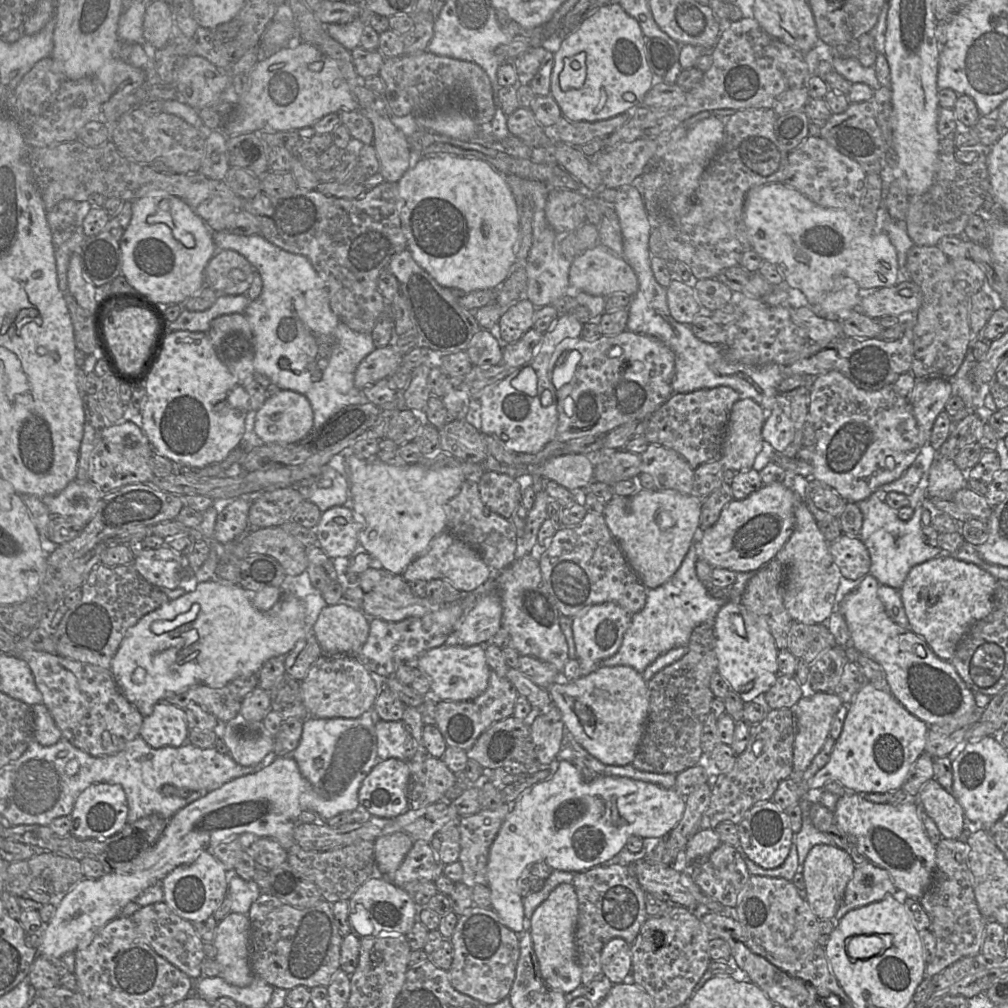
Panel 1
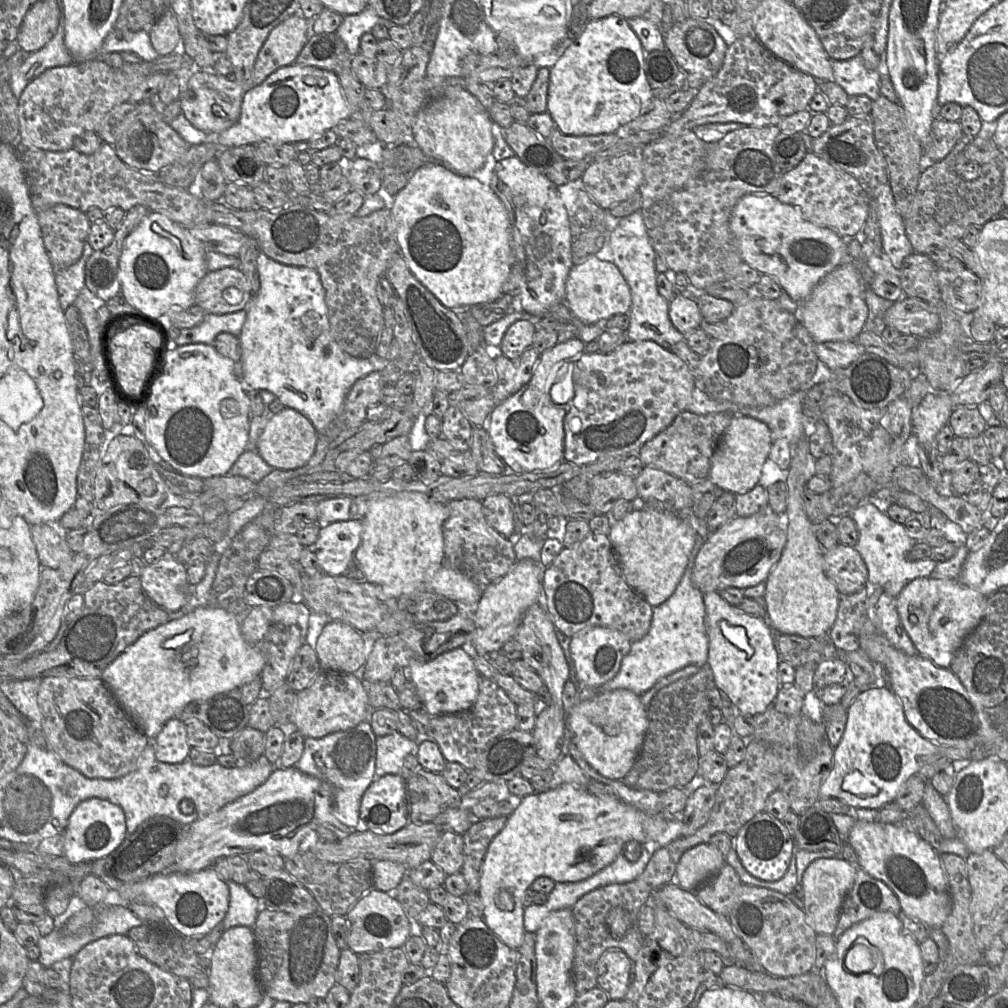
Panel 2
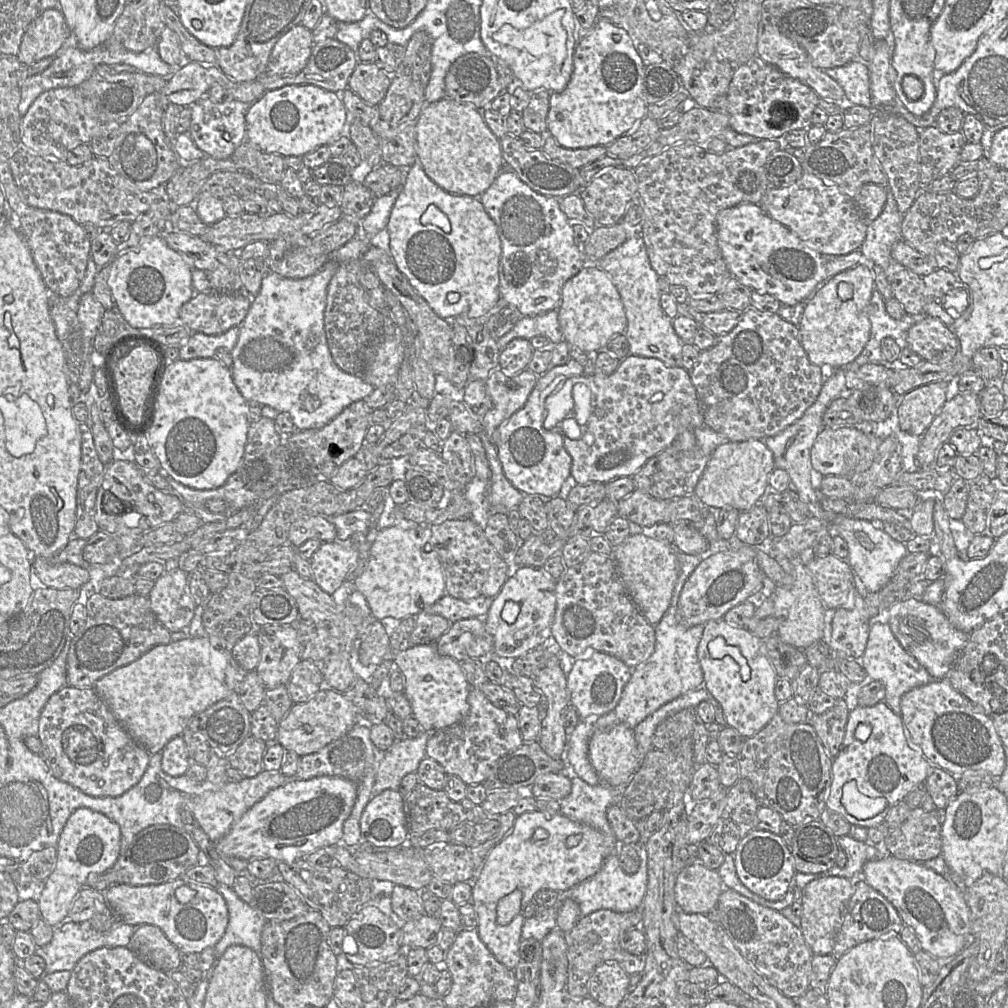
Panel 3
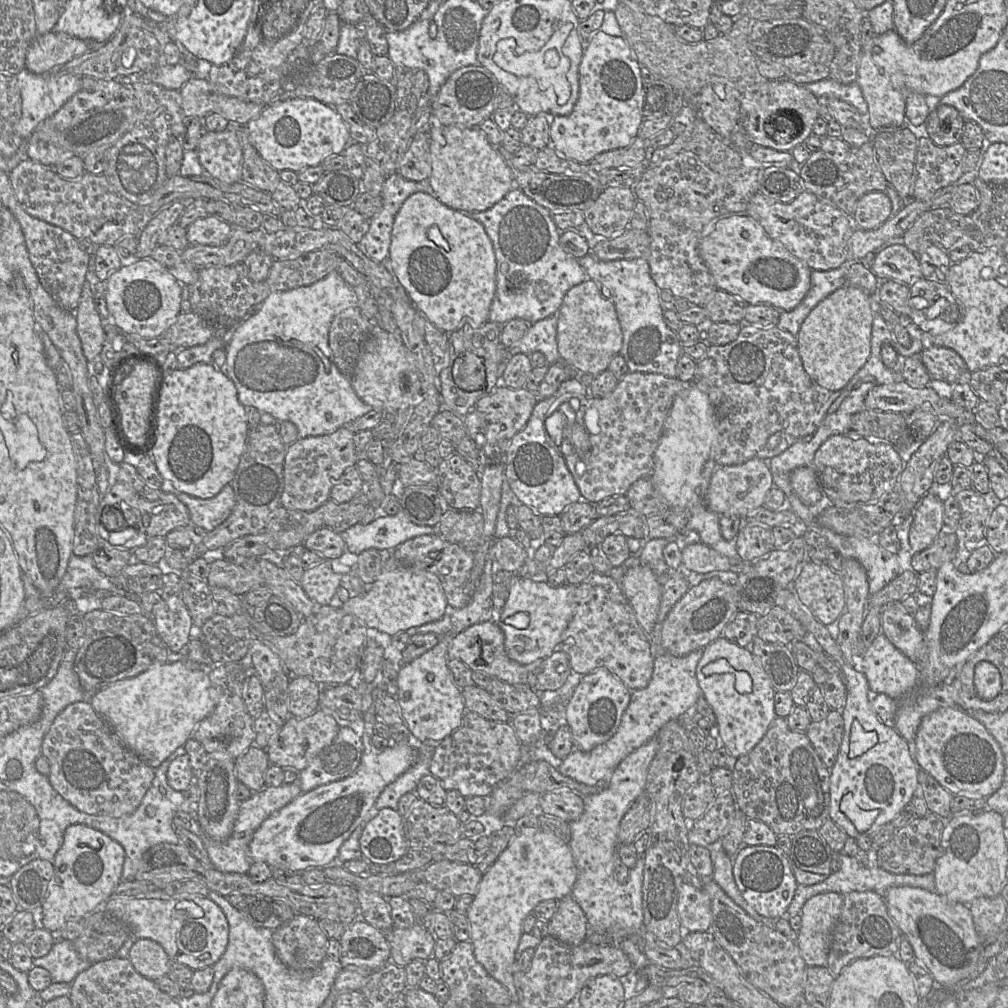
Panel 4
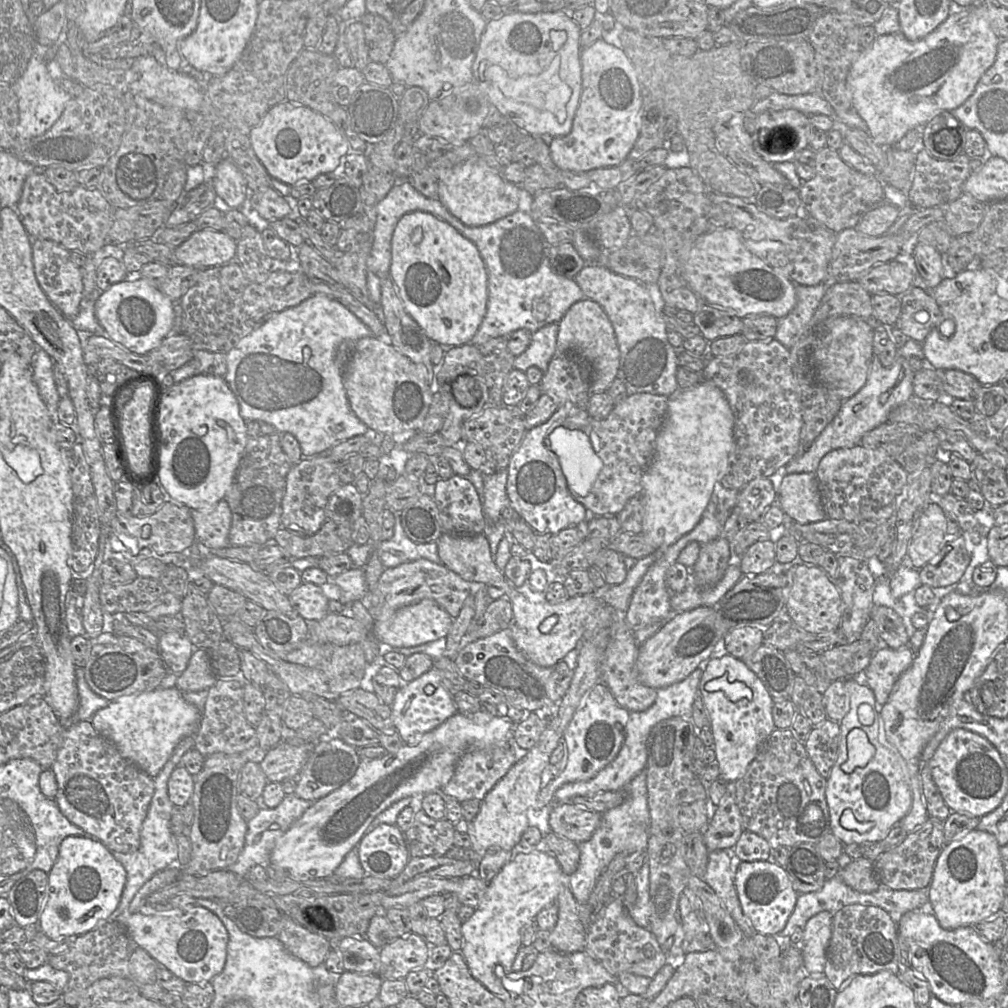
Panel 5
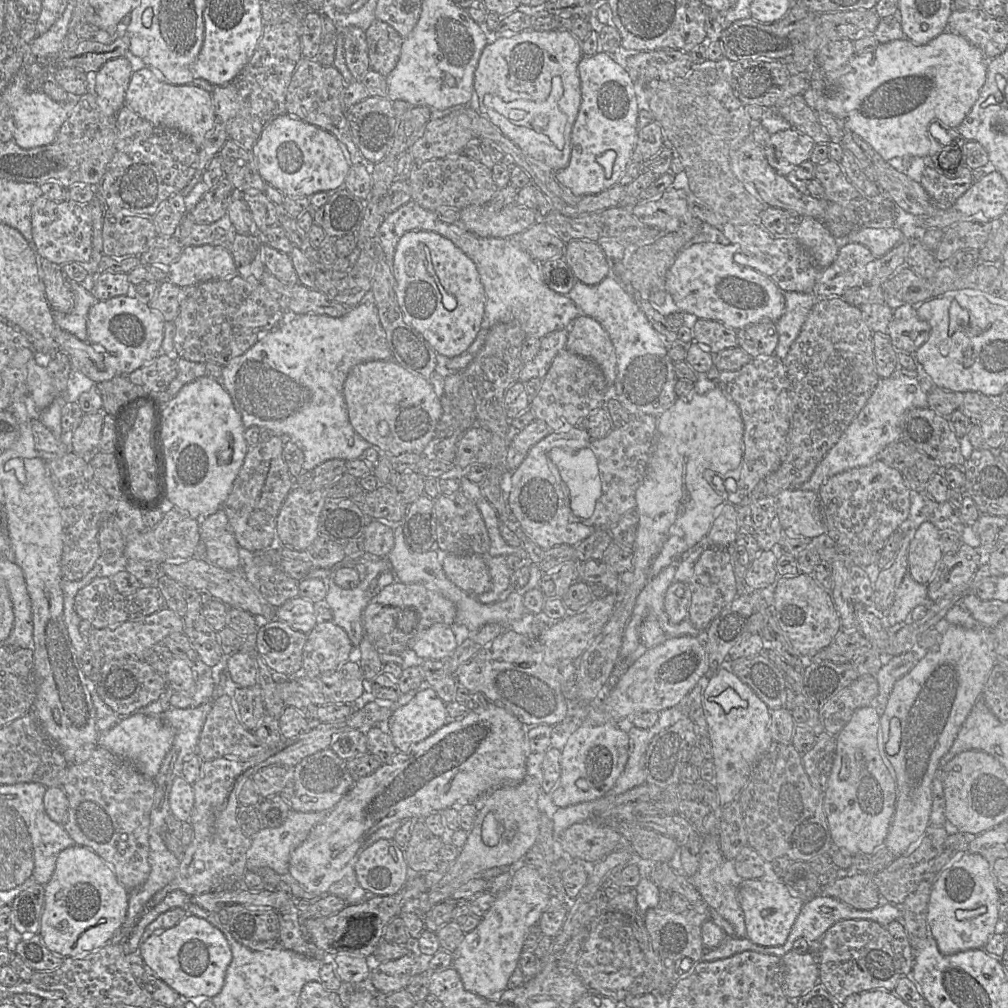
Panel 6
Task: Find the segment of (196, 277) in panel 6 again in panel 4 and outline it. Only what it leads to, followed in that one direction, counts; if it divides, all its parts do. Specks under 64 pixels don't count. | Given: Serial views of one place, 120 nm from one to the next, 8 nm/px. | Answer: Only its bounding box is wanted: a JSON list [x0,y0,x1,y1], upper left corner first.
[187,217,231,246]

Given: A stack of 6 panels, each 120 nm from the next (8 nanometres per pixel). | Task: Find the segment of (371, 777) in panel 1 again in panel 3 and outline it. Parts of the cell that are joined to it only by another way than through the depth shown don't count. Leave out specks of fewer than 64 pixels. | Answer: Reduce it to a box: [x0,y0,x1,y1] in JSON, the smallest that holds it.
[361,790,409,849]

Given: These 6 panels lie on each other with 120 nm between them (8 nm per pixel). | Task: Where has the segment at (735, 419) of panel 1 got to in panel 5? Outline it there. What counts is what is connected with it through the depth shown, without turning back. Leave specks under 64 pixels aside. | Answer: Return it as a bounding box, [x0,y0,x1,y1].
[736,478,777,522]

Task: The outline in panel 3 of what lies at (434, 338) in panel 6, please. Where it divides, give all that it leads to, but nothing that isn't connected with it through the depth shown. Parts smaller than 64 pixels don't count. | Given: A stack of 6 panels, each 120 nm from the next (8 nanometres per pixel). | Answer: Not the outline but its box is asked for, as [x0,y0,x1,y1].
[387,158,501,317]

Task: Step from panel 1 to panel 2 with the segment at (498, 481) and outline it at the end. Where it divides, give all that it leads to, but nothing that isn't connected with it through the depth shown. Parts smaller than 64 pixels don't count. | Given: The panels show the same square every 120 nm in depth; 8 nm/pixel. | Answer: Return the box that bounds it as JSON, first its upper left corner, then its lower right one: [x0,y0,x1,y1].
[481,494,514,540]

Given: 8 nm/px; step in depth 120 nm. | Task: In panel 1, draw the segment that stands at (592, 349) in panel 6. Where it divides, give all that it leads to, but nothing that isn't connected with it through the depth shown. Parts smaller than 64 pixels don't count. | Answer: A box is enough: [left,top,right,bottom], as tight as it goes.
[569,245,638,297]

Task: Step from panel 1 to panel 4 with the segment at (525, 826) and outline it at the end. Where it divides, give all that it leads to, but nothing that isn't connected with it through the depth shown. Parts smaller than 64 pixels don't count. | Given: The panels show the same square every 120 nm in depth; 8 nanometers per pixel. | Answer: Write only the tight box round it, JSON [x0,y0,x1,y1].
[467,828,577,1002]

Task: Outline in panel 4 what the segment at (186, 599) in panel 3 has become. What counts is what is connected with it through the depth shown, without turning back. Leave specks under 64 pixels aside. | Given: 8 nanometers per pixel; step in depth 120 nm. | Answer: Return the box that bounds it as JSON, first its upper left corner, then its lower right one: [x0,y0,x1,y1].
[152,592,192,652]

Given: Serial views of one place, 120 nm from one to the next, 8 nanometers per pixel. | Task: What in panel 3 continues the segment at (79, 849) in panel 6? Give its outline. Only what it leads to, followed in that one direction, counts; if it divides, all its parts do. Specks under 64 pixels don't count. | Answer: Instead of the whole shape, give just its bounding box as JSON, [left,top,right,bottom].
[39,808,120,927]

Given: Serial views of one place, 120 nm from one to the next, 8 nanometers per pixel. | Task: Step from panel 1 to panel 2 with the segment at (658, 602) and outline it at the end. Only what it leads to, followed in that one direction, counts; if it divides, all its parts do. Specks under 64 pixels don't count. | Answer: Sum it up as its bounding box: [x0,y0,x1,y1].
[603,534,708,696]

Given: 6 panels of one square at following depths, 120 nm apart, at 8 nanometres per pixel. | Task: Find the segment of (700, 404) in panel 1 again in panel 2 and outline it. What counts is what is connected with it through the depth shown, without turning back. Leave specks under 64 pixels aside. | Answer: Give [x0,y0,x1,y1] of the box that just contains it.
[639,410,731,485]

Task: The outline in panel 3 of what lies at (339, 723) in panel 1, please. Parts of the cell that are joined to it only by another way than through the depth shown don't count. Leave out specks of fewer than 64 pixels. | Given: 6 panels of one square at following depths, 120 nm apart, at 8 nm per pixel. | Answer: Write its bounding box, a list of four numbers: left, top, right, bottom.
[295,725,379,849]

